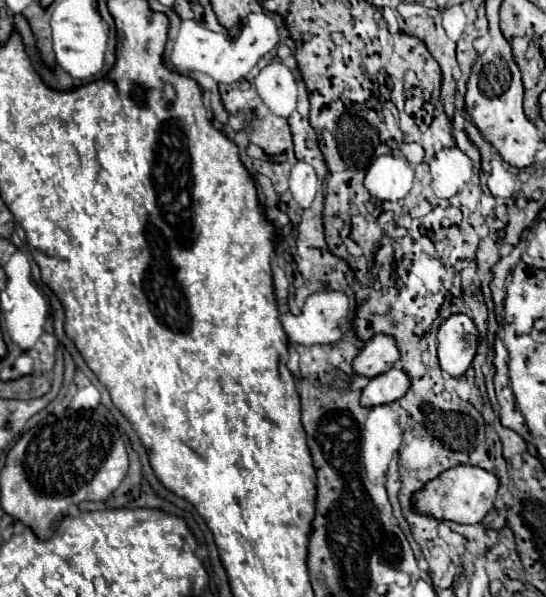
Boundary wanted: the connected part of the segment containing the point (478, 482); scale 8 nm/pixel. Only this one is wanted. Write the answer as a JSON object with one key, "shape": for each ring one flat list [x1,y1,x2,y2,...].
{"shape":[[454,466,428,482,422,492,416,494,416,506,420,514,432,514,440,520,452,520,458,524,478,524,494,508,498,490,498,478,476,466]]}

